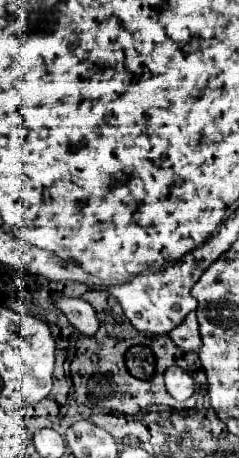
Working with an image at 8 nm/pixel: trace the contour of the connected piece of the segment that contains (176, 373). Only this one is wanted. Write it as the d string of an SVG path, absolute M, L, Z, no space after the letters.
M170 366L164 376L166 376L168 394L178 402L188 400L198 390L198 384L194 382L194 378L180 366Z

